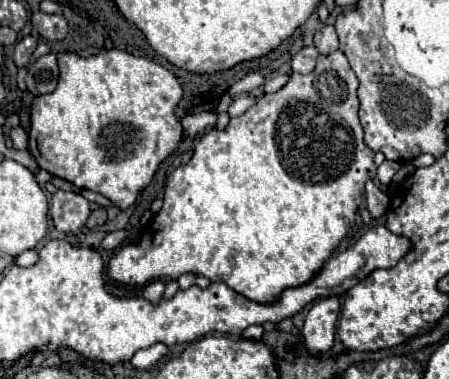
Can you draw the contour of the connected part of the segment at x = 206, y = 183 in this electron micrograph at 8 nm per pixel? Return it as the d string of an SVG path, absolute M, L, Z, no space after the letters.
M334 51L330 55L320 55L316 69L312 73L306 73L306 75L292 73L290 81L280 91L276 91L272 95L264 95L246 113L232 117L230 123L226 125L226 129L216 129L216 127L206 129L206 133L196 141L194 155L190 157L190 161L186 165L176 167L168 175L164 205L154 218L152 230L146 233L137 244L122 247L110 259L108 277L118 283L124 283L124 285L146 285L150 281L160 281L160 279L172 281L172 279L178 279L180 275L194 273L194 275L208 277L210 281L222 281L228 287L232 287L236 293L240 293L246 299L256 301L256 303L270 303L278 297L278 293L282 293L282 289L302 285L302 281L310 281L310 277L314 277L314 273L324 265L324 261L332 255L332 251L338 247L338 243L350 231L350 227L352 227L350 217L356 217L358 205L362 203L364 183L368 179L376 177L376 165L372 161L374 151L364 145L362 127L358 121L358 97L356 97L358 85L360 85L358 77L350 69L344 53Z

